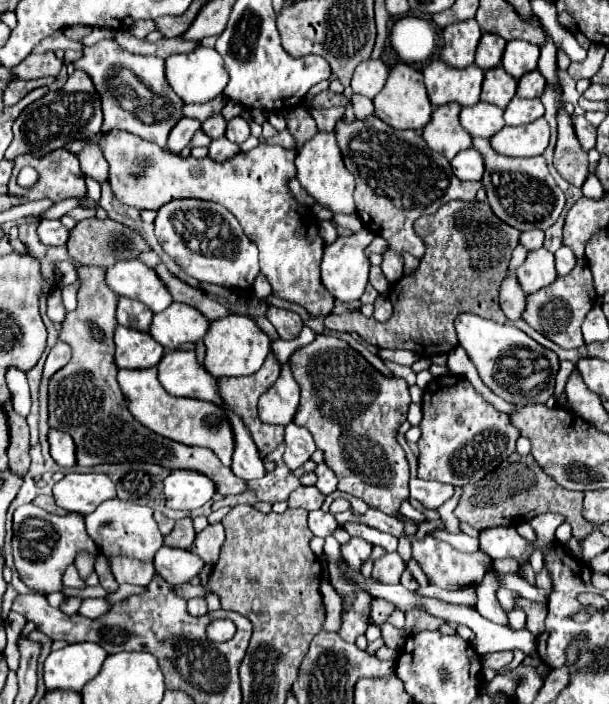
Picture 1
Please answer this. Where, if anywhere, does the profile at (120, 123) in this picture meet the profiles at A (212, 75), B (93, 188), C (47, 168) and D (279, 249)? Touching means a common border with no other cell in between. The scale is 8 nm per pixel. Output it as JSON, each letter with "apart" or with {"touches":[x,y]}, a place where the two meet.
{"A":{"touches":[170,85]},"B":"apart","C":{"touches":[70,150]},"D":{"touches":[136,135]}}

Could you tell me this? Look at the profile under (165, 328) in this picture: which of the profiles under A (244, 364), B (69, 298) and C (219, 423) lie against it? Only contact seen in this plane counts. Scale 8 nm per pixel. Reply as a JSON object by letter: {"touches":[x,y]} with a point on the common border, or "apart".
{"A":{"touches":[207,329]},"B":"apart","C":"apart"}

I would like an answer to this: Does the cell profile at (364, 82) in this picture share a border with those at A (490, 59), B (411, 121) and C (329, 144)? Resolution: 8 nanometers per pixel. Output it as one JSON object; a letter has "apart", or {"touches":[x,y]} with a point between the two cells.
{"A":"apart","B":{"touches":[383,85]},"C":"apart"}

